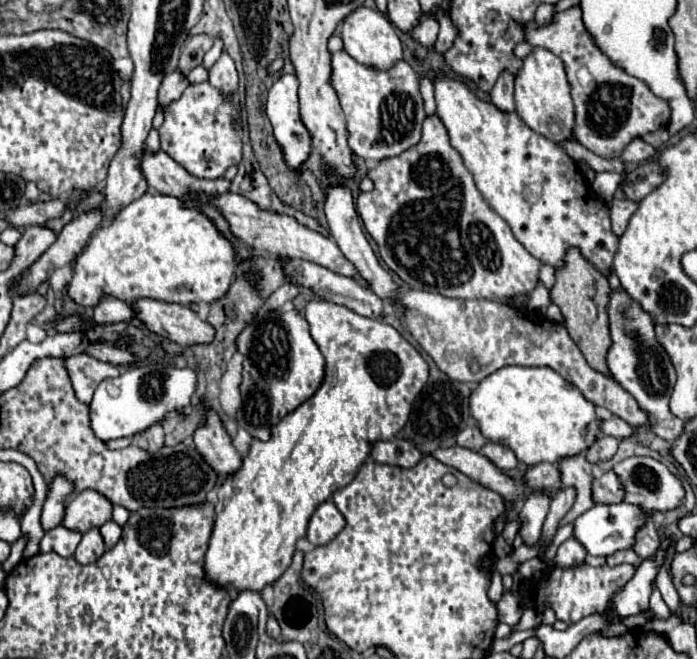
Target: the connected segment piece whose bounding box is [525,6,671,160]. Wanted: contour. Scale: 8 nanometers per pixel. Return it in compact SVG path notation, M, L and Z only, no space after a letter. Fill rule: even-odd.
M571 6L565 12L557 12L547 26L525 28L525 42L529 42L531 46L547 48L563 60L567 80L571 84L571 98L575 102L573 140L583 144L593 154L607 160L621 158L625 146L631 140L667 126L671 114L667 102L655 98L651 90L647 90L645 82L639 82L623 70L611 66L607 56L595 46L595 42L587 34L579 6ZM581 66L585 66L593 76L587 86L581 86L577 80L577 70Z

